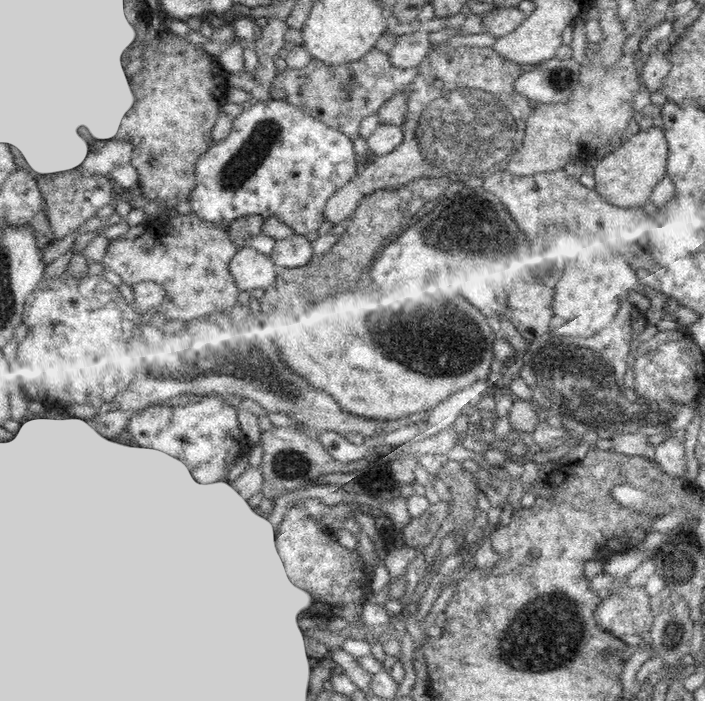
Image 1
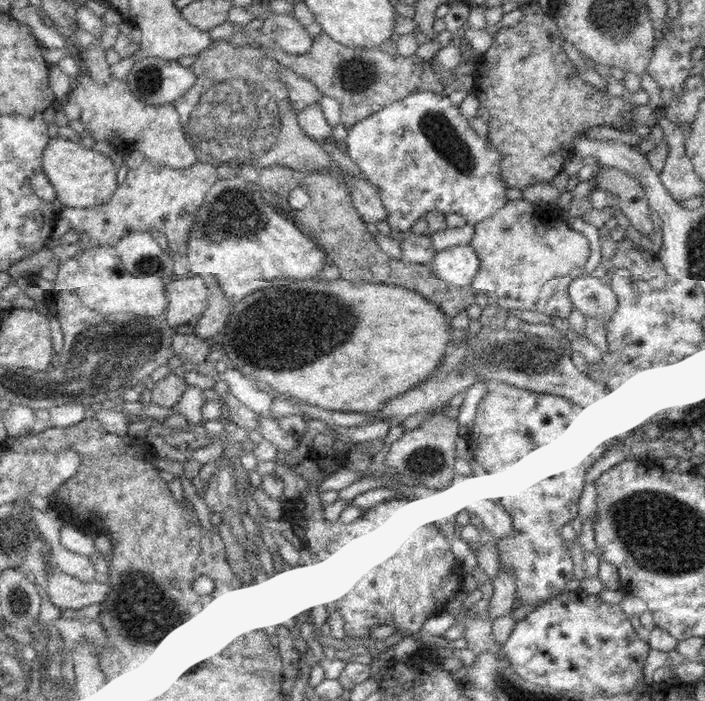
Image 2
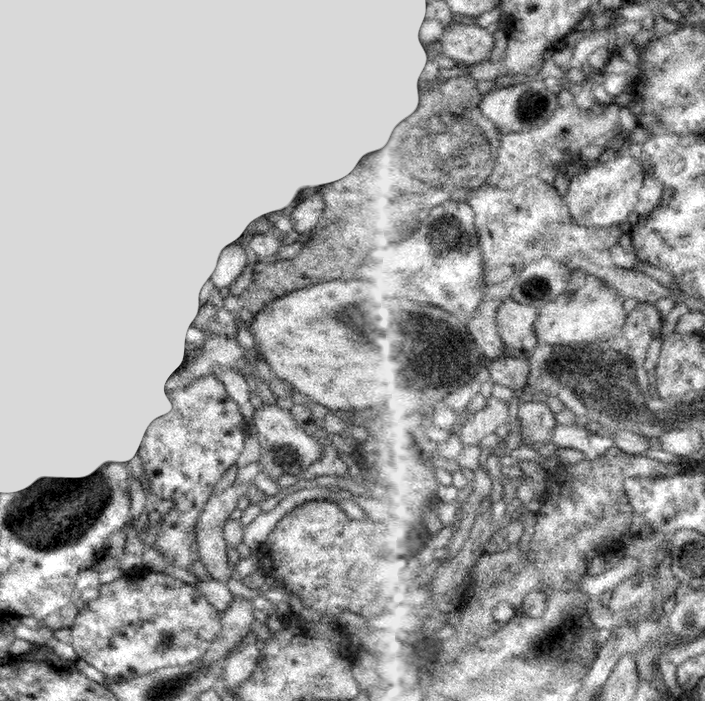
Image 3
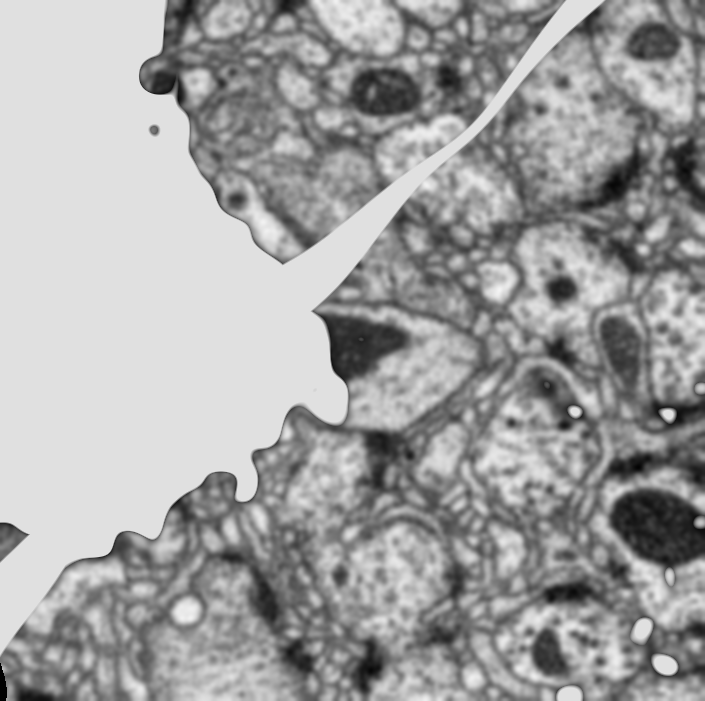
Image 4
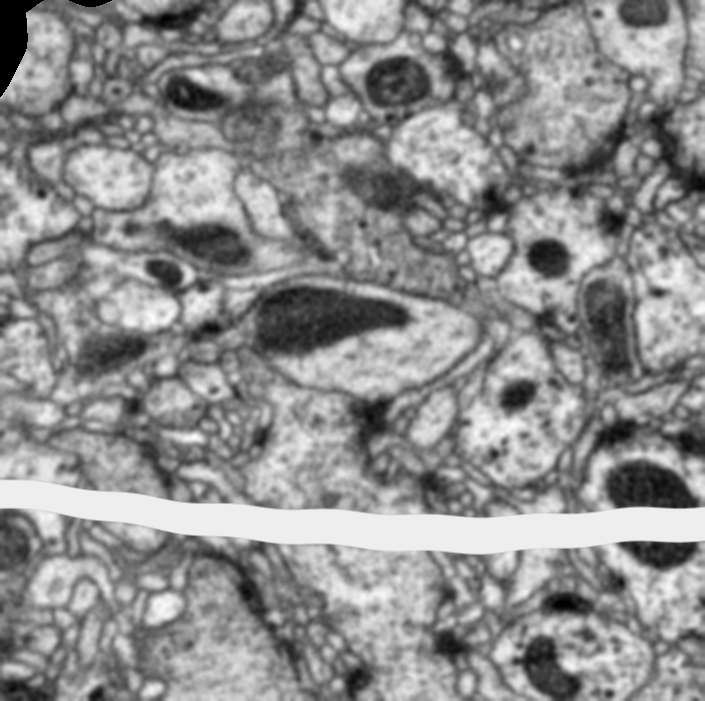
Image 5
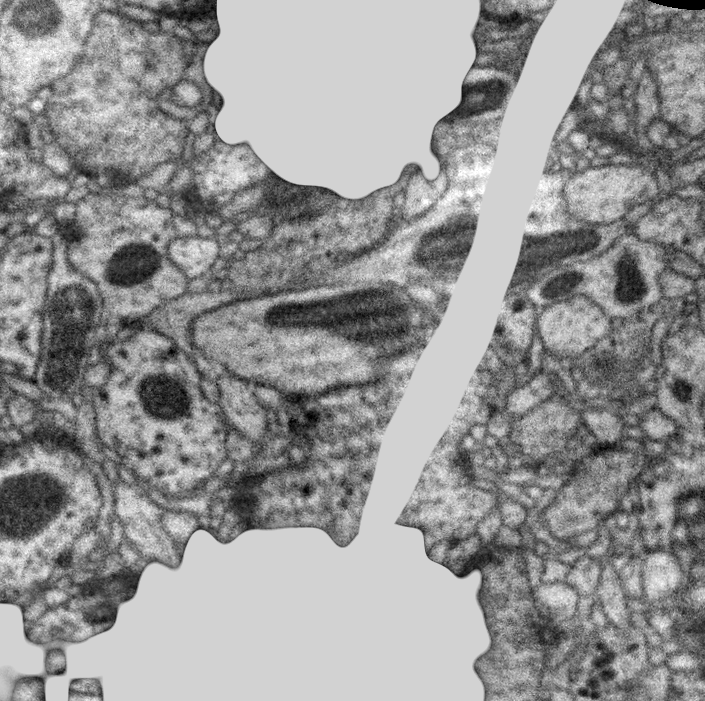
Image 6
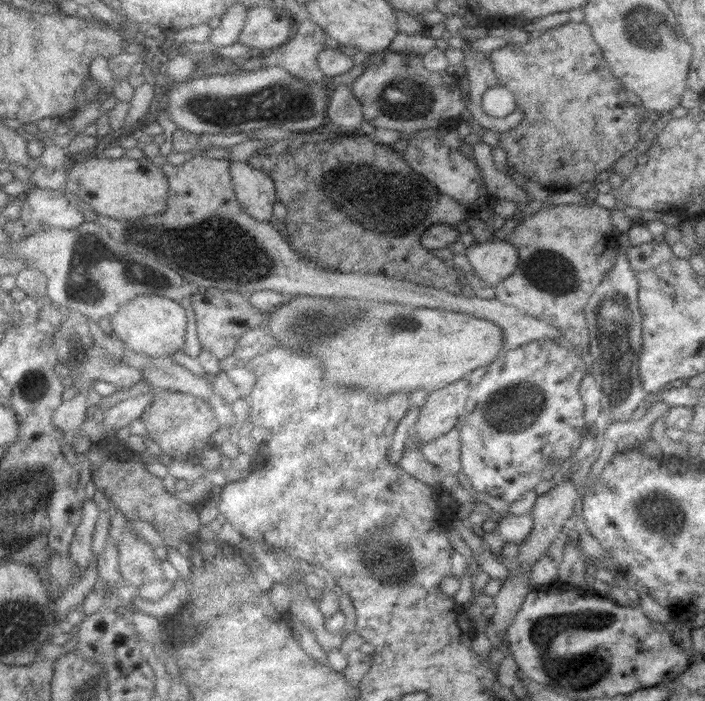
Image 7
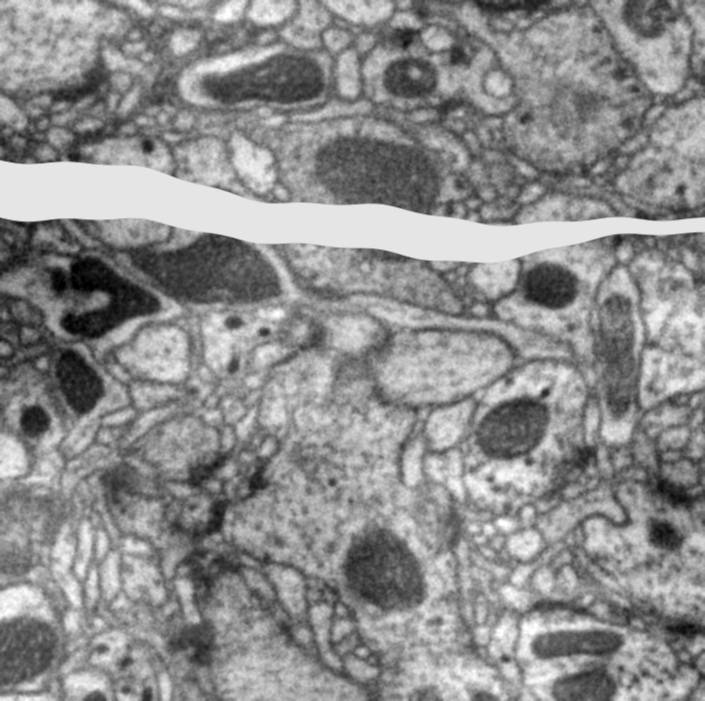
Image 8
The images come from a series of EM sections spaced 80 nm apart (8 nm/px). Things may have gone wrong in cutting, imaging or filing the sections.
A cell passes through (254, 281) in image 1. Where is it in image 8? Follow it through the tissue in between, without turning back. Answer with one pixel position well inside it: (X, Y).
(496, 277)

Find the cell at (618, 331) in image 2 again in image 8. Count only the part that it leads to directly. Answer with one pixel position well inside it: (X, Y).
(690, 338)

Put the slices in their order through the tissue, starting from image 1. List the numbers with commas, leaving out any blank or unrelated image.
1, 2, 3, 4, 5, 6, 7, 8

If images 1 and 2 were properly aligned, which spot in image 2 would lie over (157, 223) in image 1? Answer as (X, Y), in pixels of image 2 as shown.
(543, 215)

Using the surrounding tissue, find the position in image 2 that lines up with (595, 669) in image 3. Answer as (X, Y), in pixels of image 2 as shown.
(113, 645)

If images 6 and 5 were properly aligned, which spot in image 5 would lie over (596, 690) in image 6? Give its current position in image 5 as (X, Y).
(119, 698)

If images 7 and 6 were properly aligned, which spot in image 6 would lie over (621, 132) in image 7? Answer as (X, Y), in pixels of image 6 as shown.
(60, 122)

